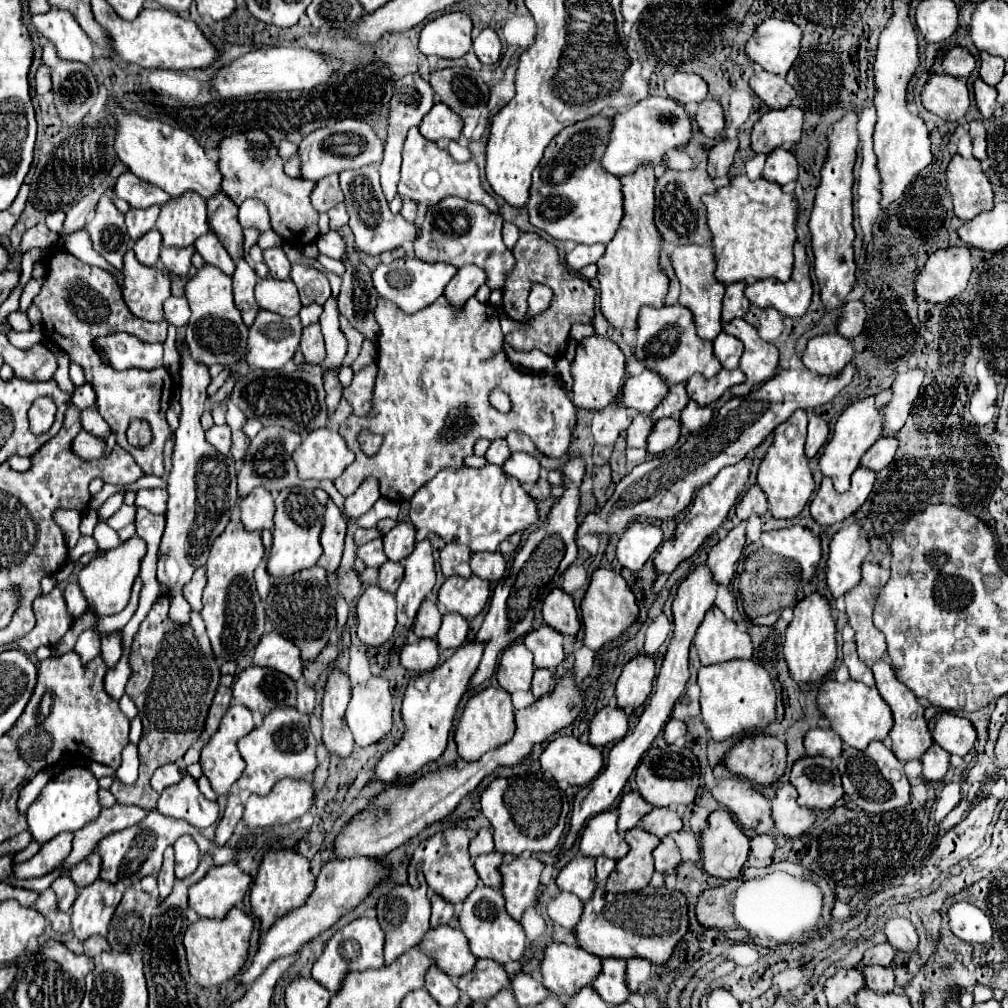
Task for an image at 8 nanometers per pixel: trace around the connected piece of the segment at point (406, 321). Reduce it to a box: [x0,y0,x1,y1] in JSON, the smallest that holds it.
[334,297,576,501]

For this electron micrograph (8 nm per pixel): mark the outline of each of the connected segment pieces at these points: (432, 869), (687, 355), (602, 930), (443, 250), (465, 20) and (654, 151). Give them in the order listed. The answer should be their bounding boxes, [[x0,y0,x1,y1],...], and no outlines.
[[408,827,478,903],[636,305,722,385],[574,887,688,963],[414,197,514,289],[418,13,472,59],[600,97,692,177]]

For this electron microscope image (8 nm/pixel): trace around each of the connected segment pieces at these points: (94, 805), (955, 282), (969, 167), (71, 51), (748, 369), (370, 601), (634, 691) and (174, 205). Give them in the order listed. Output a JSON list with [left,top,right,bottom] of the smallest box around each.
[[28,767,100,843],[914,247,972,303],[948,155,992,221],[32,9,96,67],[722,319,778,397],[356,585,396,647],[616,655,656,709],[156,193,210,245]]

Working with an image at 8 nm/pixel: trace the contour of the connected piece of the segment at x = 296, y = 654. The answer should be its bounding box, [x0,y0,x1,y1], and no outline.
[254,631,304,681]

